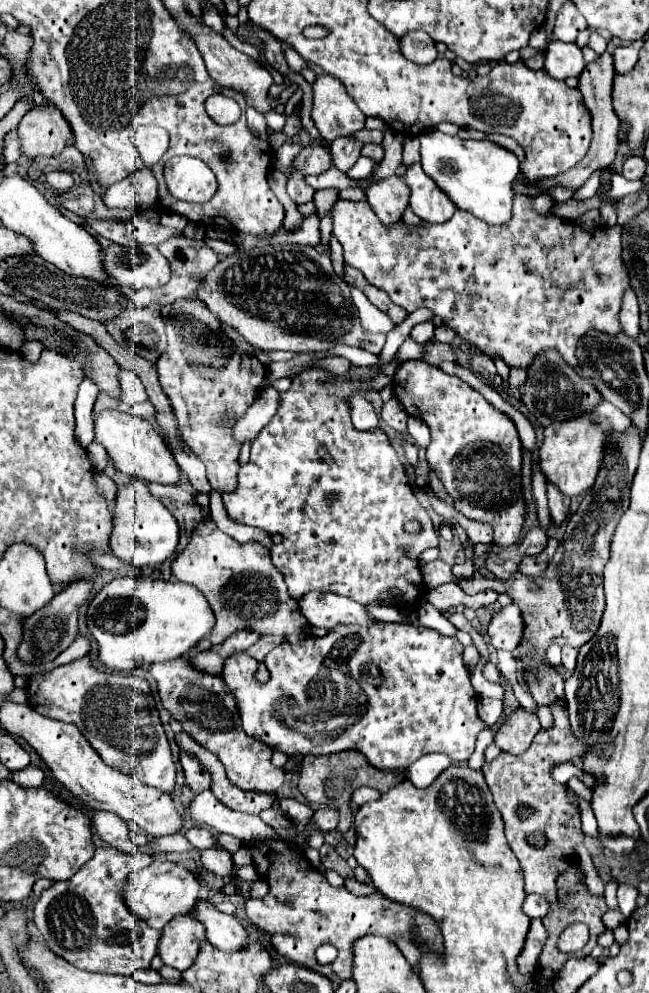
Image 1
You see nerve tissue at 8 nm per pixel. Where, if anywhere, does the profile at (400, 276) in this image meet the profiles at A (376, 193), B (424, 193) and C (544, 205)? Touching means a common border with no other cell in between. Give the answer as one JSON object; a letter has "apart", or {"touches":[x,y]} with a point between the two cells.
{"A":{"touches":[378,216]},"B":{"touches":[439,222]},"C":{"touches":[538,212]}}

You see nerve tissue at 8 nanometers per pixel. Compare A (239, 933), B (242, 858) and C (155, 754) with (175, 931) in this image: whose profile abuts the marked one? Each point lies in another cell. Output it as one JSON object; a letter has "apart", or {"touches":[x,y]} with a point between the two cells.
{"A":{"touches":[199,922]},"B":"apart","C":"apart"}

